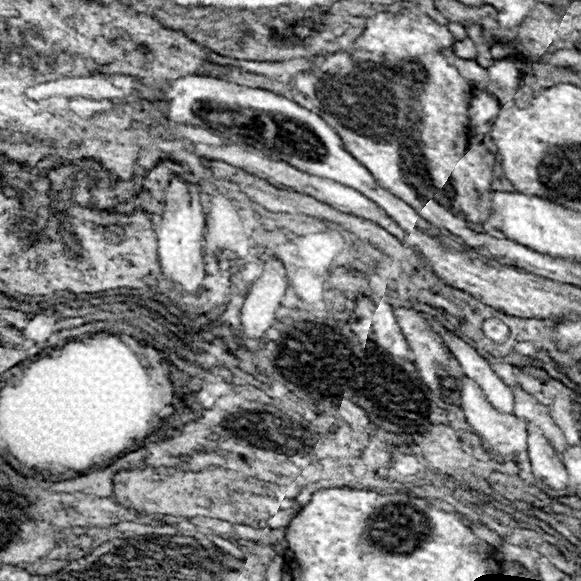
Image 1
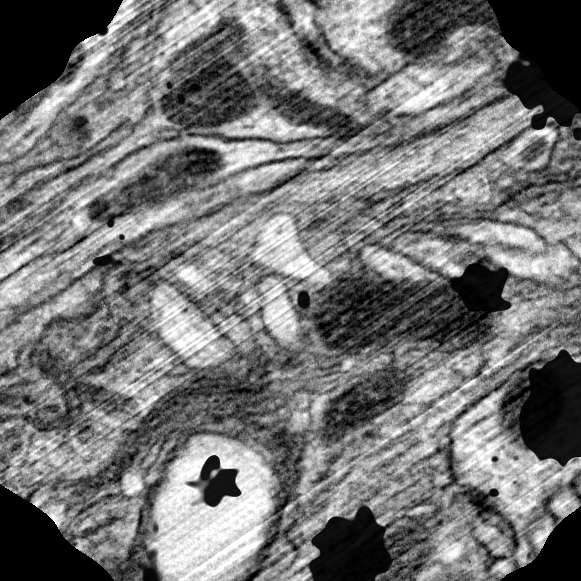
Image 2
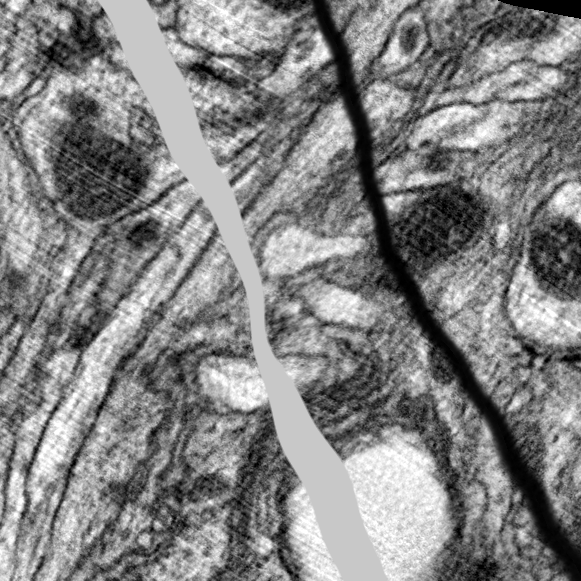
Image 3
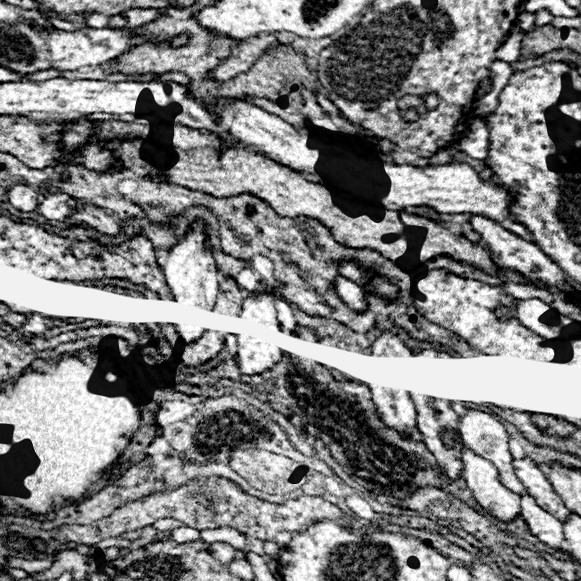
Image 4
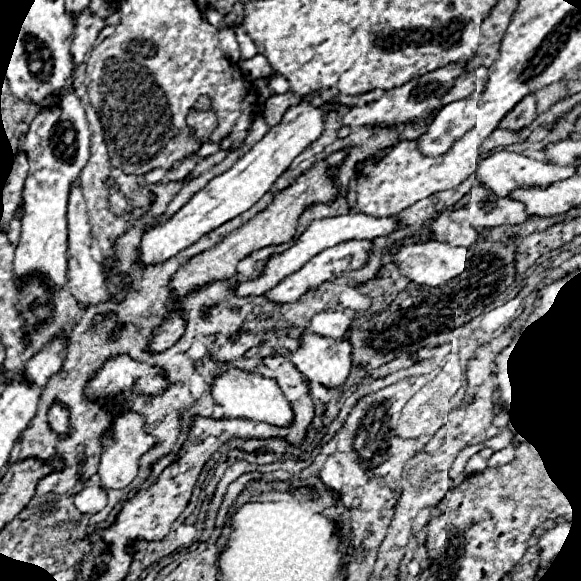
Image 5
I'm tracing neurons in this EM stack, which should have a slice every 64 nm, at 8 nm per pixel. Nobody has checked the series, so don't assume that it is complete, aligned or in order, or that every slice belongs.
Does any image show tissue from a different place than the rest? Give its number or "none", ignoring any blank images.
none

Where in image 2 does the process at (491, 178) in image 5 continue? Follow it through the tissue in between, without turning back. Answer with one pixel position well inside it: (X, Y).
(489, 232)

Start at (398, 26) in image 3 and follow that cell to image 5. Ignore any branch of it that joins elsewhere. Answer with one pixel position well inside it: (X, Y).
(453, 120)

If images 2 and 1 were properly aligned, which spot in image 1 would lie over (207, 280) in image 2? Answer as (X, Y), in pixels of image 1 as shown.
(231, 235)

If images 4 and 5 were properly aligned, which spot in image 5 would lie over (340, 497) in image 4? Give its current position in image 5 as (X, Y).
(481, 327)

